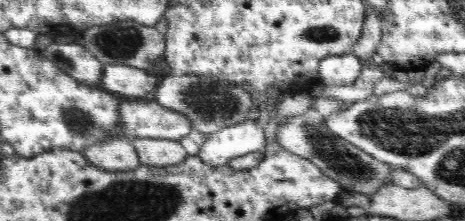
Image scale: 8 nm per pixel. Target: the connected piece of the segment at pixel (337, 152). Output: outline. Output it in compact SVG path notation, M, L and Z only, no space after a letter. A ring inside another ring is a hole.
M310 108L303 115L285 118L286 121L278 127L276 139L280 146L290 153L295 153L304 157L318 166L322 173L338 182L346 191L366 193L371 196L389 183L392 165L377 160L372 155L356 148L348 140L344 140L332 132L326 130L326 125L322 115Z

